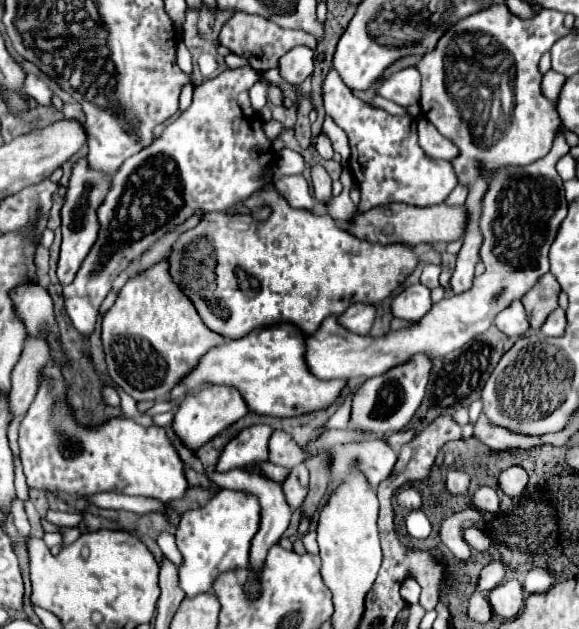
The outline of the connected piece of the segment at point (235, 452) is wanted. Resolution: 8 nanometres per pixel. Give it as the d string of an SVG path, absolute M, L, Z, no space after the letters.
M255 424L255 426L243 428L223 448L215 470L217 472L229 472L235 468L243 468L247 472L263 474L263 470L257 468L257 464L269 462L267 460L267 456L269 456L267 442L269 442L271 432L273 432L273 428L269 428L265 424Z

